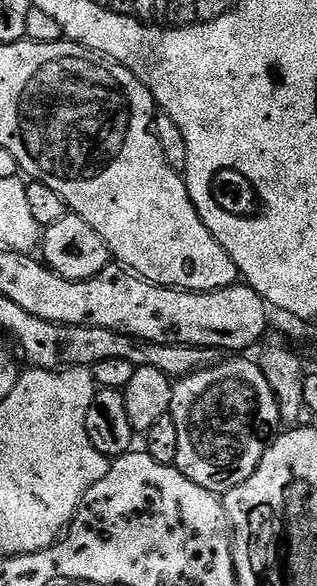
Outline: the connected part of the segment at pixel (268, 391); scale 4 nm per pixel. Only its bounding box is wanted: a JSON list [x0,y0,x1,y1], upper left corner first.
[170,356,282,496]

